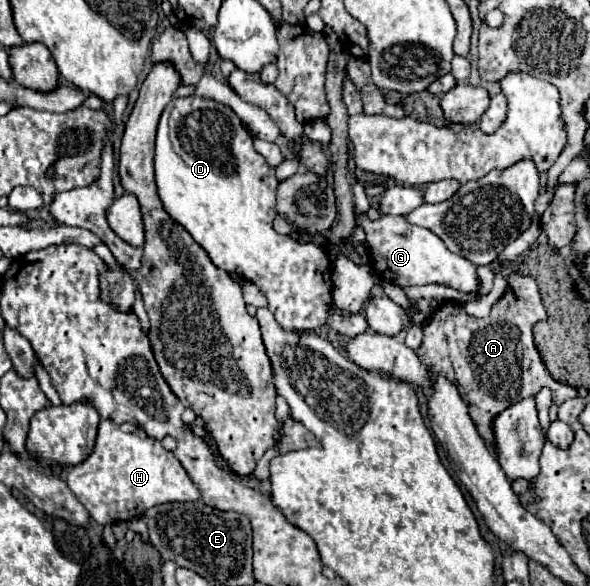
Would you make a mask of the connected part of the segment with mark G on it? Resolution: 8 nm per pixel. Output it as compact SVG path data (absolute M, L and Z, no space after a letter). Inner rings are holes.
M366 214L358 216L366 232L366 246L372 258L372 268L382 280L398 286L444 284L458 292L474 294L476 298L480 298L480 280L476 274L476 266L470 260L450 252L434 232L410 224L406 216L382 214L382 218L378 220L370 220Z

